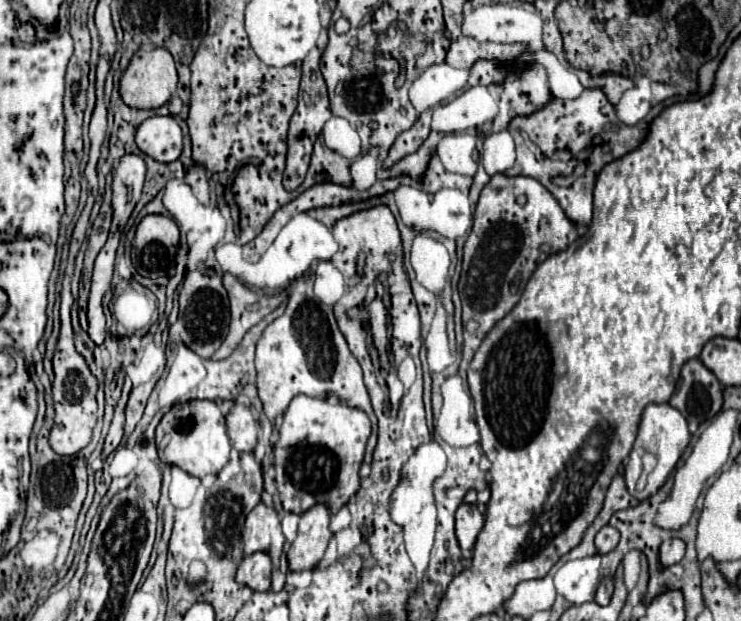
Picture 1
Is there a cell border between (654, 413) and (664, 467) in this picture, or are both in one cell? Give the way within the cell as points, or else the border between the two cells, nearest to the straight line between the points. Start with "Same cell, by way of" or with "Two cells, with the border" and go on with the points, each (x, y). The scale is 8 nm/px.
Same cell, by way of (671, 434)

